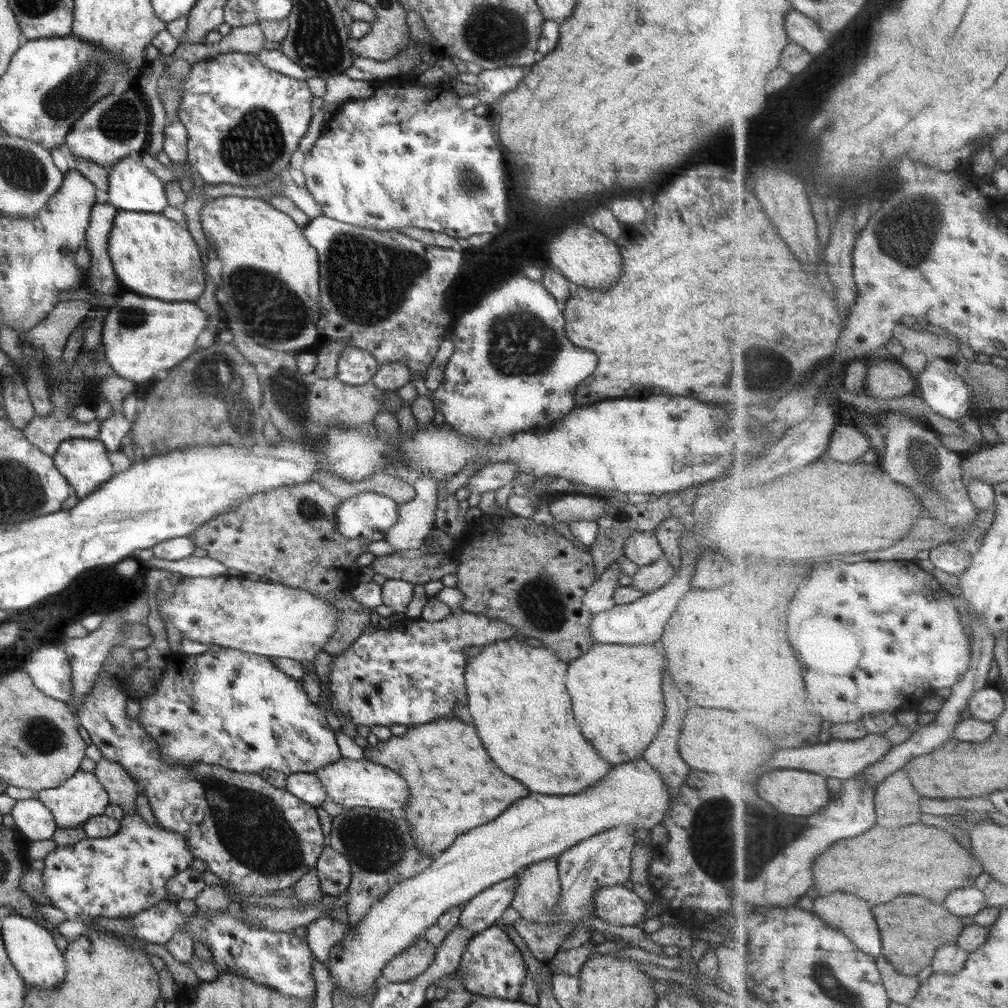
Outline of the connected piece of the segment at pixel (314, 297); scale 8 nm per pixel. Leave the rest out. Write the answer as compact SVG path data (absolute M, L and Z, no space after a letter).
M226 196L208 200L201 208L200 215L201 225L206 232L206 236L210 238L210 242L214 244L214 250L218 254L218 258L222 260L222 290L228 294L228 306L234 312L234 316L238 318L238 322L246 324L246 333L250 334L251 338L258 344L266 346L269 349L277 351L301 351L309 347L311 344L319 342L322 339L319 324L319 279L320 266L317 250L310 246L310 242L304 236L304 227L296 224L288 214L280 212L276 207L272 208L267 200L259 197L238 198L238 196Z

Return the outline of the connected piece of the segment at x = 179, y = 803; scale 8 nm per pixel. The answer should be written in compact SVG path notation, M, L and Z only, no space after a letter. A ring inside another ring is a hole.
M102 668L98 672L92 692L84 694L84 700L78 708L79 724L89 732L92 743L98 747L103 758L116 762L131 775L139 793L146 796L156 823L170 832L182 834L194 859L206 862L212 874L230 885L226 887L224 884L223 888L232 898L232 904L237 904L244 896L274 895L277 891L294 887L308 870L315 867L325 847L316 807L310 806L285 789L273 786L259 774L236 773L214 764L163 764L160 746L153 742L150 733L142 727L138 718L132 719L126 715L129 698L124 689L116 686L116 678ZM187 806L196 806L194 812L204 812L204 818L199 824L184 818L182 811Z

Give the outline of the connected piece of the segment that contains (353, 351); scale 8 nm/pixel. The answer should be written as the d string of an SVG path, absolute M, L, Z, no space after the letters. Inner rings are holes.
M346 346L338 358L336 378L347 385L364 385L376 374L378 367L378 361L368 350Z

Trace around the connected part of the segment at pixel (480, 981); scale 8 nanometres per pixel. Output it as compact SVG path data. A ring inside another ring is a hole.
M490 927L475 934L462 953L459 968L462 968L460 972L464 974L462 985L466 990L488 998L519 1000L522 983L526 978L526 964L518 946L500 928Z

